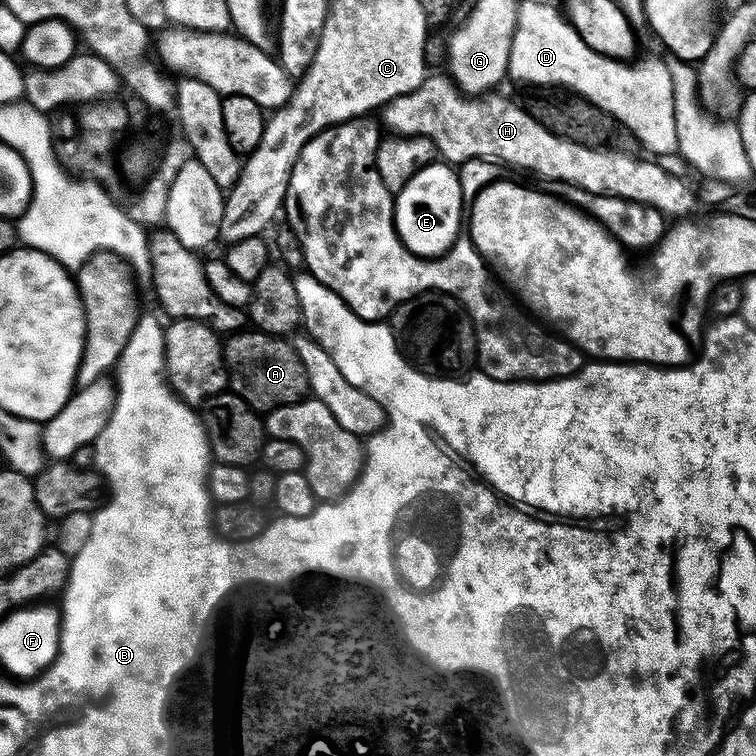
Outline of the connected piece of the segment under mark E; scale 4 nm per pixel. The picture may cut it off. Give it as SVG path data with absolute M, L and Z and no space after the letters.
M444 160L423 165L408 179L403 191L397 195L396 228L403 238L404 245L416 256L422 256L424 259L442 258L461 237L462 216L464 214L465 217L466 204L464 208L464 192L455 171L457 172L457 169Z

